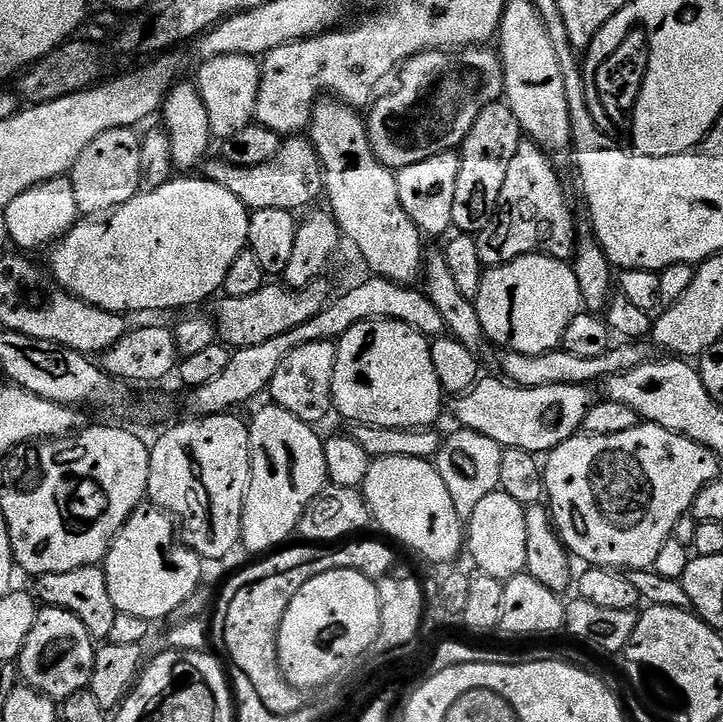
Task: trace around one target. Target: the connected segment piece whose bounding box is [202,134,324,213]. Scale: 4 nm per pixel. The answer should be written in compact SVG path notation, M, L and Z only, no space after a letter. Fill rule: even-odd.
M300 134L285 139L278 154L274 154L270 162L262 162L262 166L239 168L222 158L211 160L203 165L203 179L226 186L226 190L230 190L230 194L234 194L234 198L241 200L249 210L286 210L295 213L296 208L304 208L311 200L321 199L324 190L324 173L320 159L316 157L316 149L312 147L311 139Z

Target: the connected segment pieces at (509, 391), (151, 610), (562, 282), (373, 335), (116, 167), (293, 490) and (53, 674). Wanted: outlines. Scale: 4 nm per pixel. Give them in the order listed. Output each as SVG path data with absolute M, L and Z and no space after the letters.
M485 375L483 378L477 380L475 386L470 389L469 392L463 393L459 397L460 400L456 404L456 416L460 419L458 422L460 428L469 428L471 432L477 432L482 434L486 438L490 438L494 443L500 445L501 448L521 448L527 452L535 452L537 454L547 454L552 451L553 448L557 448L562 442L566 442L571 436L577 435L583 429L584 419L588 413L588 409L592 407L594 403L594 396L588 393L589 389L582 384L571 384L570 386L538 386L537 388L517 388L515 384L511 382L505 382L503 379L495 380L494 377Z
M141 506L113 538L102 567L116 611L155 622L174 615L199 590L206 564L178 539L177 525L168 513L155 506Z
M531 252L497 268L488 268L474 303L482 330L489 341L492 339L494 343L501 344L501 349L531 356L557 351L563 345L566 326L570 326L582 310L575 267L569 261L546 256L543 252Z
M364 320L356 324L346 334L341 336L336 344L336 361L334 362L334 386L332 387L332 402L337 413L341 412L346 419L352 420L353 425L369 424L383 428L432 428L444 408L446 393L438 382L438 374L434 370L434 358L429 337L422 335L418 330L406 326L397 320Z
M115 128L106 130L82 150L78 162L74 162L70 179L74 186L74 198L78 202L78 210L88 218L96 218L101 214L111 214L130 202L141 191L140 171L142 170L142 150L140 149L141 137L131 128Z
M271 402L265 404L248 424L252 473L248 493L244 495L240 531L243 551L259 554L271 553L297 535L305 510L329 483L324 440L316 433L319 431L302 422L302 418L294 418L290 410L282 410Z
M41 607L34 618L34 626L30 630L30 634L26 638L24 648L20 651L20 659L18 661L19 679L23 681L29 688L35 688L36 691L44 693L46 696L55 697L56 684L76 684L72 686L80 686L85 683L86 677L91 673L92 667L96 664L97 645L92 639L90 630L86 630L86 626L74 614L70 614L70 610L62 610L61 608Z

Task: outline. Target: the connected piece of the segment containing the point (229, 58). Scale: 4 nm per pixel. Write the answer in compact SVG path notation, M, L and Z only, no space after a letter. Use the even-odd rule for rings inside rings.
M222 54L218 58L203 61L199 66L200 73L194 77L194 83L202 94L202 102L206 102L210 130L217 141L226 141L255 121L261 61L254 56Z

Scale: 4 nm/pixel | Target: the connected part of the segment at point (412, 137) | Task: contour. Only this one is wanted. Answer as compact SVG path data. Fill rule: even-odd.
M490 49L433 50L404 61L398 72L400 85L389 96L381 95L366 116L372 153L387 168L399 170L463 145L478 114L504 94L504 67L499 55Z

